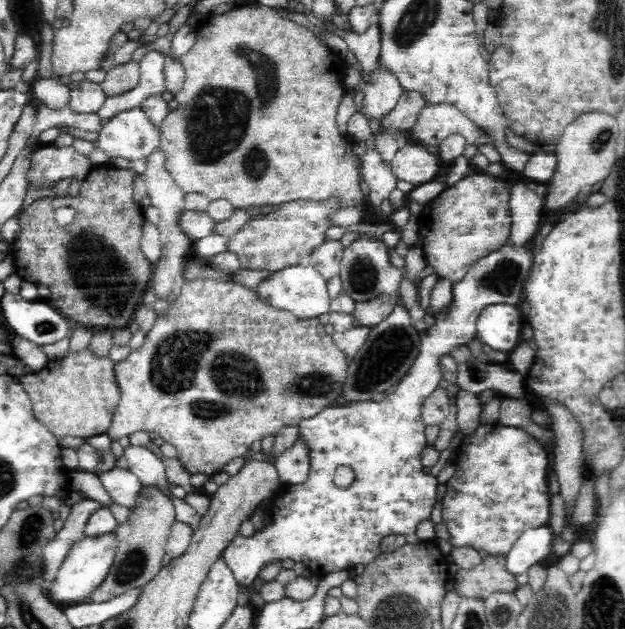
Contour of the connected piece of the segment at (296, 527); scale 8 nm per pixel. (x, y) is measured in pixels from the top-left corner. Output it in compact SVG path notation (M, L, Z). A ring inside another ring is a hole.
M537 232L532 240L521 246L516 246L516 243L510 240L499 250L477 260L464 280L453 286L454 306L446 314L434 316L437 322L426 330L427 335L421 339L416 360L394 387L392 394L386 395L382 402L368 401L341 407L330 406L312 418L305 418L299 422L299 434L307 438L313 450L308 480L302 484L283 485L275 495L272 523L251 538L237 534L224 550L222 555L239 585L250 586L260 566L272 558L295 560L315 576L350 570L357 564L366 566L381 553L381 542L385 536L416 534L421 522L431 520L439 483L435 476L424 471L424 466L420 463L420 454L429 446L421 410L426 398L429 398L443 378L436 360L438 356L450 352L456 344L468 343L475 338L478 318L485 307L499 303L517 304L537 255L535 238L539 234ZM338 466L350 466L355 472L353 483L345 489L334 485L332 480Z

